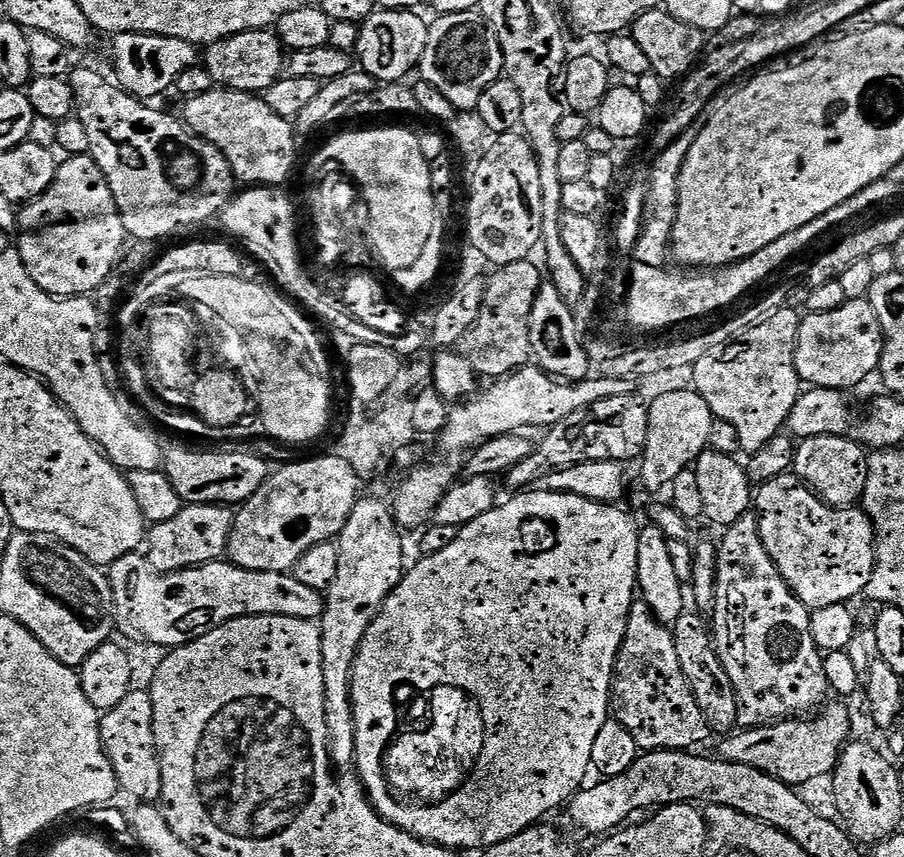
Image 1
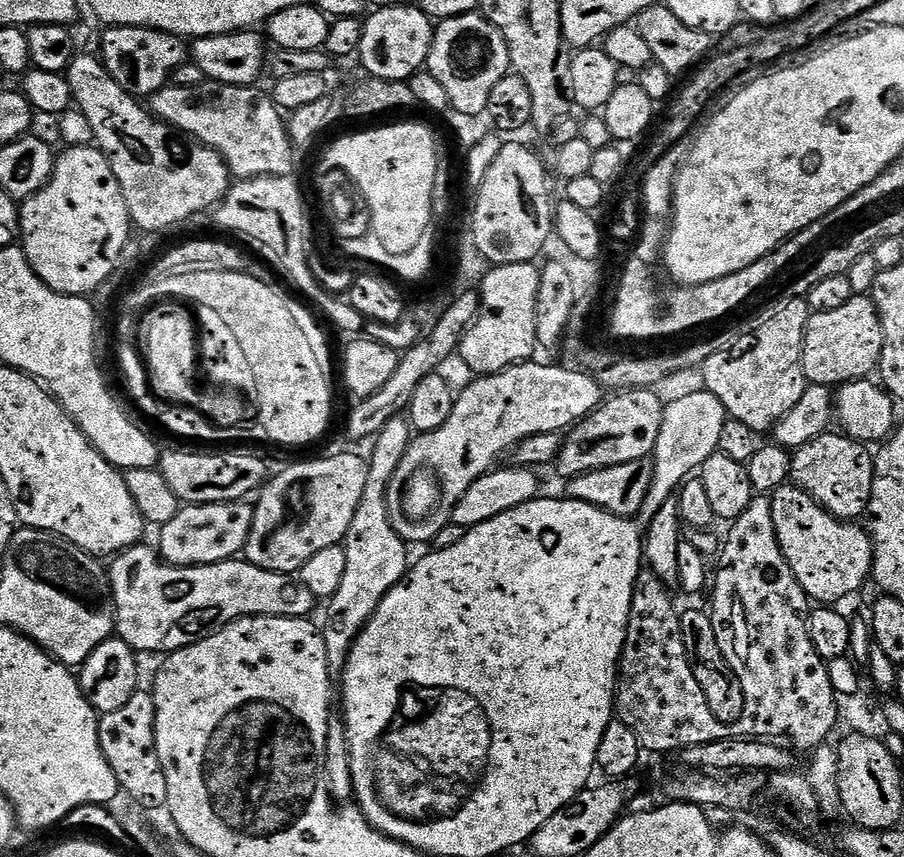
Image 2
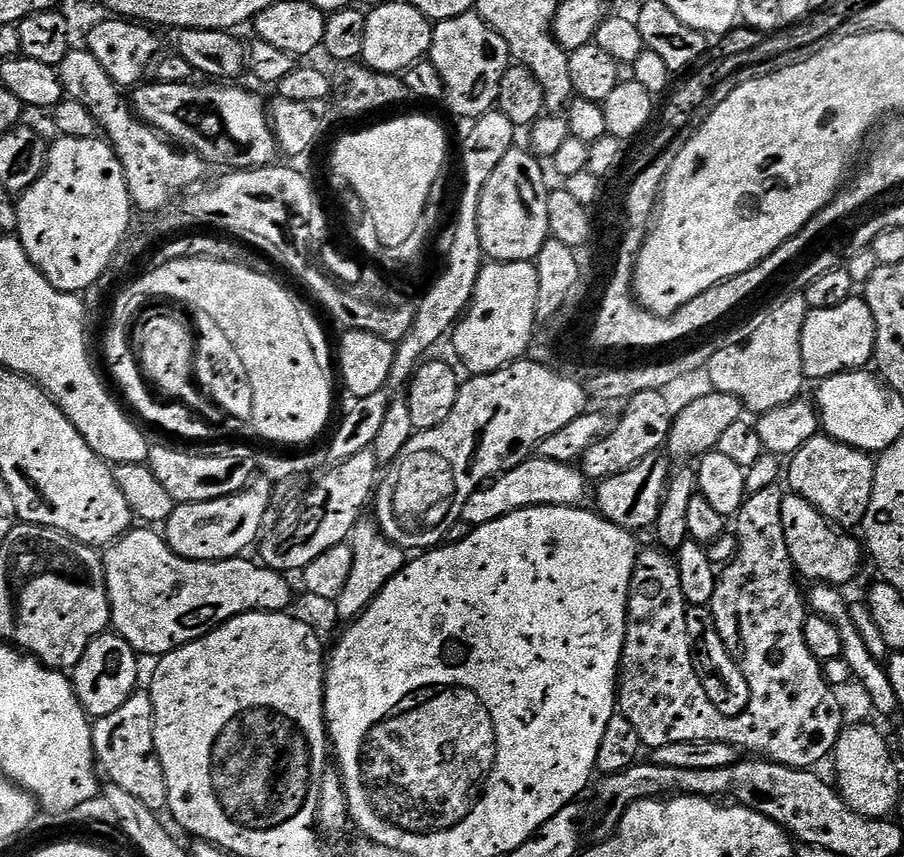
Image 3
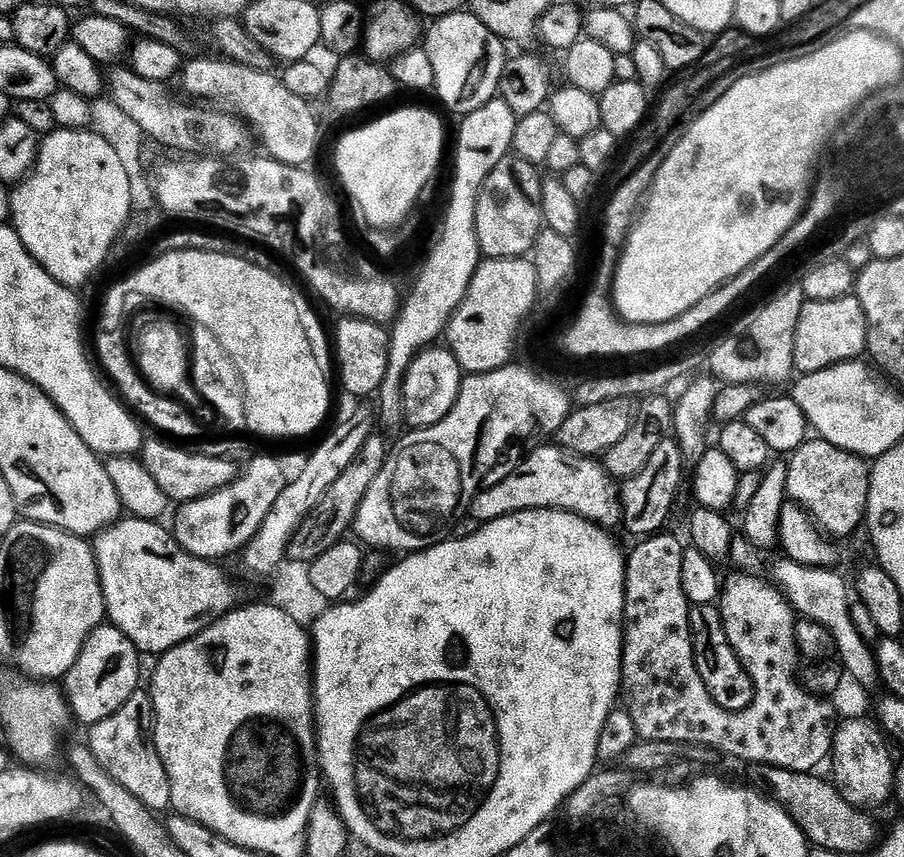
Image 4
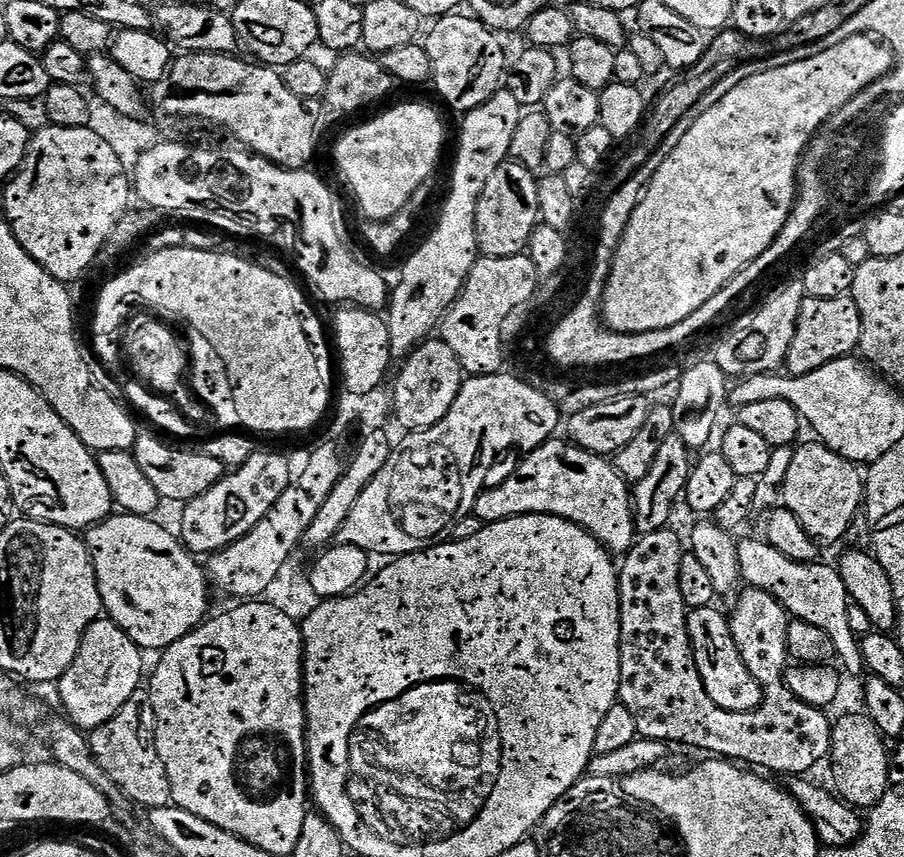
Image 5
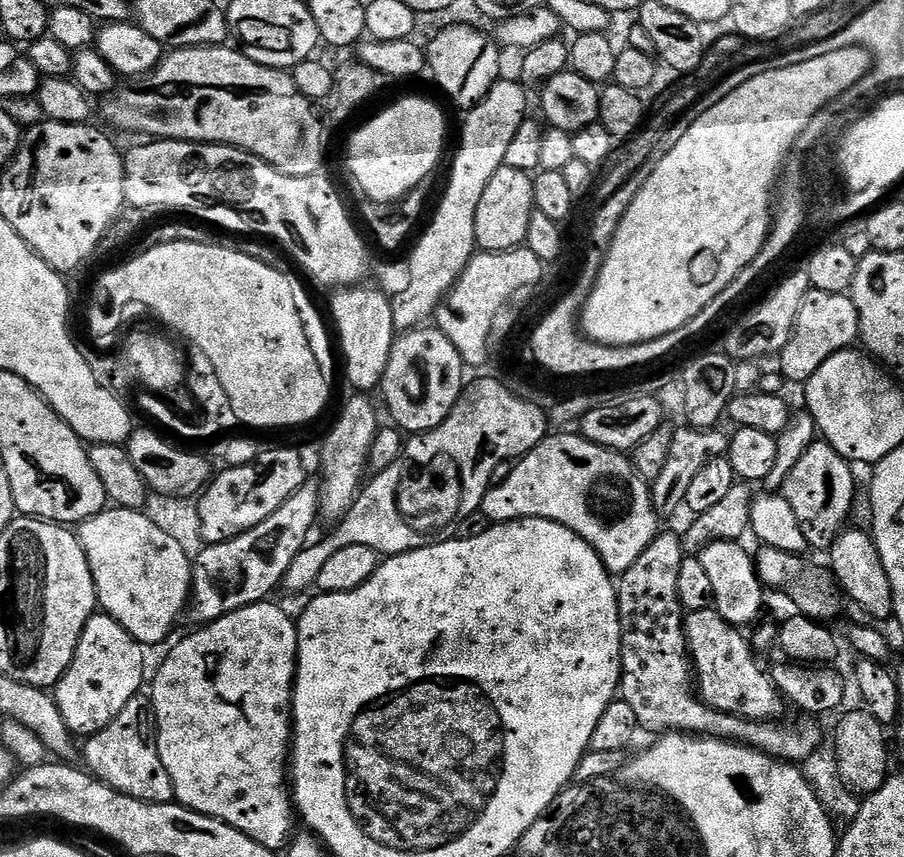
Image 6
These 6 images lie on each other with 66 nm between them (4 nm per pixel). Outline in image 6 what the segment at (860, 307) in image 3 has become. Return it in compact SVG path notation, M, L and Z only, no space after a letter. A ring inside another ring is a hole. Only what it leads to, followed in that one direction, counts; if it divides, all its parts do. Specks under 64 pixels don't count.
M809 291L802 302L802 310L796 319L792 336L778 353L778 371L785 381L803 385L831 355L851 349L860 334L860 319L851 295Z

